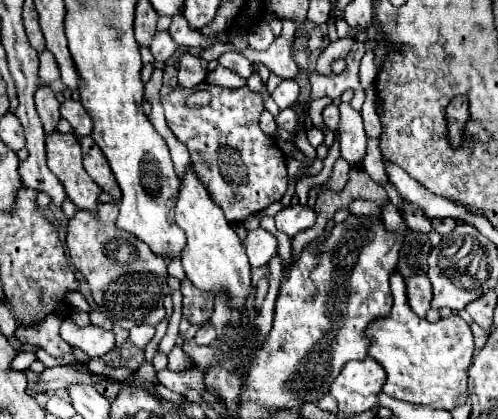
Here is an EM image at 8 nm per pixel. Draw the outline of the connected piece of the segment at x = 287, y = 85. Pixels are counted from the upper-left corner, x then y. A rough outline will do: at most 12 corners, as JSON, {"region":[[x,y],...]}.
{"region":[[282,80],[272,92],[280,110],[290,108],[298,100],[298,84]]}

